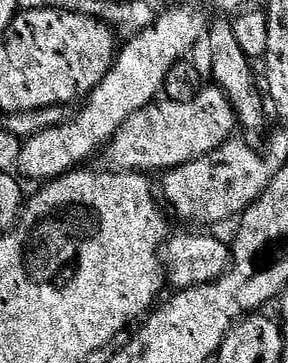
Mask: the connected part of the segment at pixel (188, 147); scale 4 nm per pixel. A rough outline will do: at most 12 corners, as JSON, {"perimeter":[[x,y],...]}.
{"perimeter":[[221,88],[138,110],[112,137],[112,160],[151,173],[233,139]]}

